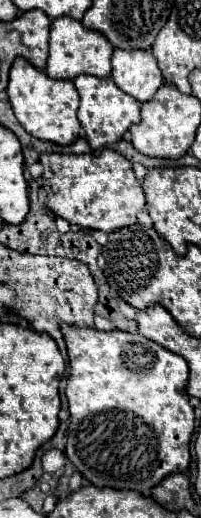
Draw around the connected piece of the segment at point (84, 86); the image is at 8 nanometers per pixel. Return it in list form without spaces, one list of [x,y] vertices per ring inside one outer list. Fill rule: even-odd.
[[[81,75],[73,83],[75,83],[75,89],[81,97],[77,117],[79,117],[79,123],[85,131],[85,139],[91,145],[93,151],[103,149],[103,147],[119,141],[123,137],[123,133],[133,123],[139,123],[139,103],[135,99],[131,99],[131,95],[117,89],[111,77],[99,79],[99,77],[93,77],[93,75]]]

